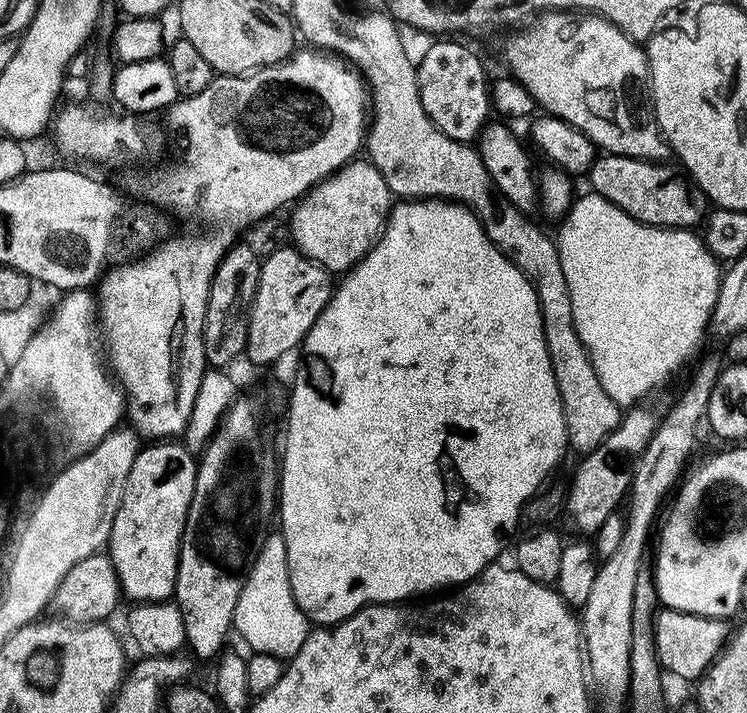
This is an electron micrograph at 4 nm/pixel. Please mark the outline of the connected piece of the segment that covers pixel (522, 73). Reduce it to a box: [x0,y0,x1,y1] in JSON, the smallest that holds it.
[504,10,671,162]

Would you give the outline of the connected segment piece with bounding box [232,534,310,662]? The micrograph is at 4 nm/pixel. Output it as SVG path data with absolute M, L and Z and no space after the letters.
M269 534L264 539L262 550L248 572L248 581L238 598L232 622L235 635L240 635L252 647L253 653L276 656L287 662L302 650L302 642L306 642L310 631L310 621L298 602L294 602L283 535Z

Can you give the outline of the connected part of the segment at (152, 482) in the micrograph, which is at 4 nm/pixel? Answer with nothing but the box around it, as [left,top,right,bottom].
[106,442,197,604]

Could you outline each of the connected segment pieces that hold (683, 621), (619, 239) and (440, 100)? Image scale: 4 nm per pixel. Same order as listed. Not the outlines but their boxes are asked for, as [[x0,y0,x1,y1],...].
[[653,607,730,680],[555,192,722,406],[417,42,492,143]]

